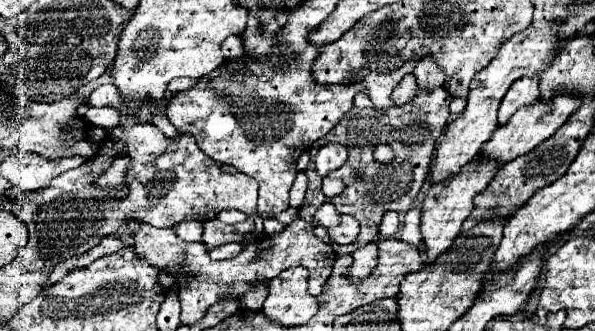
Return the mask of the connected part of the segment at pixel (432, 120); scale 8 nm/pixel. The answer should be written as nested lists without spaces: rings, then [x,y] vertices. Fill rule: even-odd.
[[[420,87],[418,97],[414,97],[410,103],[406,103],[402,107],[390,107],[384,111],[352,107],[352,111],[336,125],[336,129],[330,131],[330,135],[326,135],[324,139],[316,141],[310,147],[312,161],[306,169],[310,187],[306,191],[306,199],[304,199],[298,215],[302,219],[306,219],[308,223],[314,223],[316,209],[320,209],[322,203],[330,201],[332,205],[336,205],[338,213],[348,213],[348,215],[356,217],[360,223],[360,235],[356,237],[354,243],[338,245],[340,255],[354,253],[356,249],[374,241],[384,213],[388,213],[388,211],[406,213],[412,207],[414,197],[418,195],[418,191],[424,183],[434,147],[436,147],[436,143],[438,143],[438,139],[446,127],[446,121],[450,115],[450,109],[448,109],[450,101],[452,101],[452,97],[448,95],[448,91],[444,91],[444,87],[434,87],[434,89],[422,89]],[[326,143],[344,143],[350,151],[348,163],[344,163],[340,169],[328,173],[328,177],[336,177],[336,179],[342,179],[346,183],[346,189],[342,191],[342,195],[338,195],[334,199],[328,199],[322,193],[322,177],[314,169],[314,157],[316,157],[318,149]],[[380,143],[390,145],[394,149],[396,155],[390,163],[378,163],[374,159],[376,145],[380,145]]]

